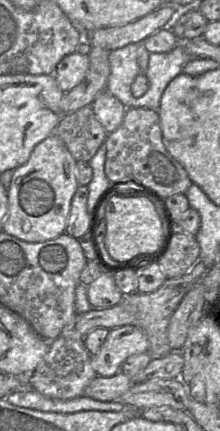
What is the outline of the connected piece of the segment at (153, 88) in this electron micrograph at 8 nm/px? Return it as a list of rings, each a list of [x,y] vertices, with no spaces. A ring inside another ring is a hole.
[[[181,45],[167,53],[150,53],[146,70],[148,90],[135,98],[131,92],[126,100],[126,108],[147,108],[158,113],[161,96],[168,84],[183,72],[183,67],[192,60]]]

